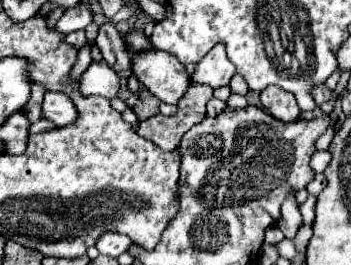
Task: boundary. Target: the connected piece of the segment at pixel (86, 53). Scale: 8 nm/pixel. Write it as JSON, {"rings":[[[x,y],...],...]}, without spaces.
{"rings":[[[88,43],[88,45],[84,45],[84,47],[80,49],[80,53],[78,53],[78,65],[74,67],[74,75],[82,75],[84,69],[86,69],[90,63],[92,63],[92,43]]]}

